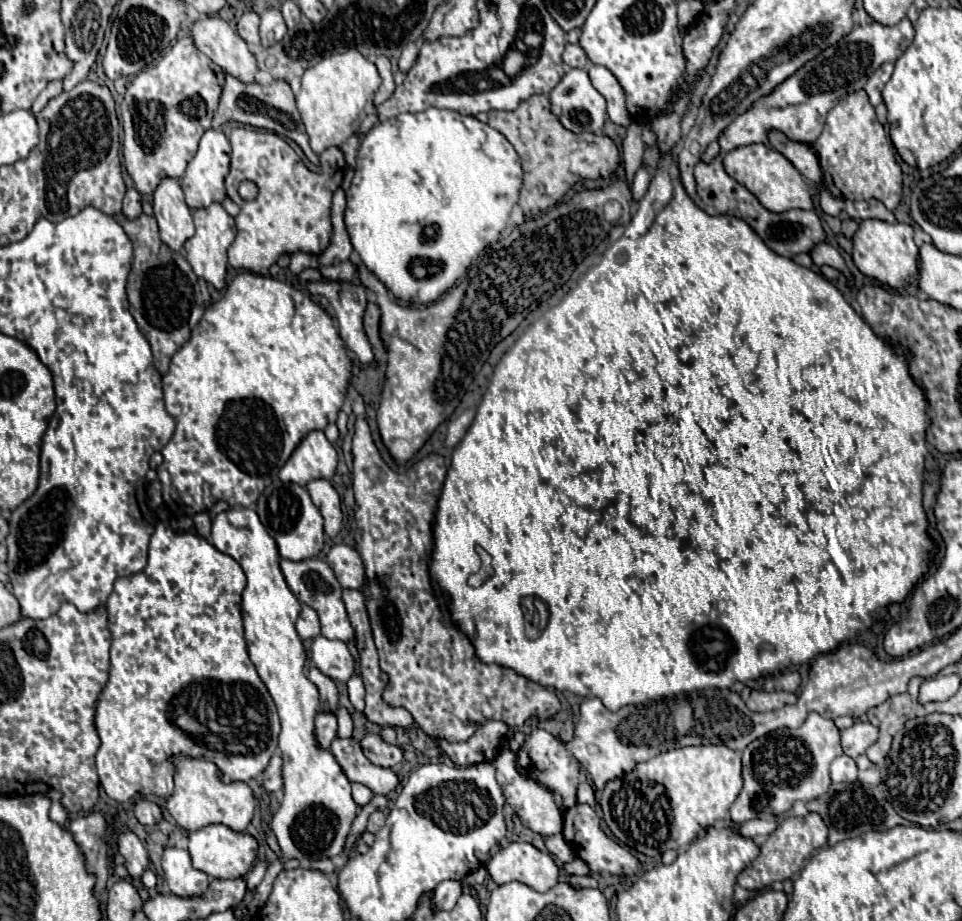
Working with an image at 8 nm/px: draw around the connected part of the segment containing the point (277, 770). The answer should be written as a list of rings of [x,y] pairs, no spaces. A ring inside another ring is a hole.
[[[274,754],[266,766],[266,770],[260,774],[260,782],[268,792],[276,792],[282,788],[282,758]]]

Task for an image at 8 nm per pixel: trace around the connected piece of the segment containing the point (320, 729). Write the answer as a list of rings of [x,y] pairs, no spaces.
[[[318,712],[314,718],[314,738],[322,750],[328,750],[336,738],[336,716],[330,712]]]

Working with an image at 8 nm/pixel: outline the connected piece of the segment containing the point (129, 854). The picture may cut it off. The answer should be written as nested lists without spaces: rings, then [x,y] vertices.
[[[118,832],[118,852],[124,856],[124,866],[134,880],[140,880],[142,872],[148,868],[148,852],[134,832]]]

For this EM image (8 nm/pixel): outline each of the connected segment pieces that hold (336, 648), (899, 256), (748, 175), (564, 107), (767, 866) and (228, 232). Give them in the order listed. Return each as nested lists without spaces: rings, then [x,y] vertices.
[[[316,636],[310,644],[308,656],[312,656],[312,662],[316,664],[316,668],[322,674],[330,676],[332,680],[346,682],[352,676],[354,660],[344,642]]]
[[[864,220],[854,236],[854,264],[858,270],[874,278],[886,288],[902,290],[908,286],[910,278],[918,276],[918,246],[912,240],[912,226],[908,224],[888,224],[882,220]]]
[[[750,144],[740,146],[726,154],[724,168],[728,176],[738,180],[744,188],[748,188],[764,208],[772,212],[786,212],[792,208],[812,210],[812,198],[808,192],[808,184],[802,178],[802,174],[776,150],[764,146],[764,144]]]
[[[570,68],[558,82],[558,86],[554,86],[554,90],[550,90],[548,94],[550,100],[550,112],[562,122],[564,128],[568,128],[574,134],[580,132],[592,132],[592,134],[600,134],[606,122],[606,100],[604,96],[592,86],[586,70],[580,68]]]
[[[806,814],[802,818],[798,816],[788,816],[784,818],[778,828],[768,836],[768,840],[764,844],[760,844],[760,854],[758,858],[752,862],[752,870],[746,870],[746,874],[752,880],[744,880],[746,888],[764,888],[770,886],[776,880],[786,880],[792,878],[792,874],[798,874],[802,864],[806,862],[806,858],[818,850],[820,846],[824,846],[828,840],[828,828],[822,822],[822,818],[818,814]]]
[[[210,204],[202,210],[192,210],[192,218],[194,218],[194,226],[196,232],[192,238],[186,240],[184,250],[186,250],[186,260],[190,262],[192,270],[196,272],[196,276],[204,278],[208,284],[212,284],[214,288],[224,288],[226,282],[226,266],[228,266],[228,248],[236,238],[236,224],[234,218],[220,206],[220,204]]]

